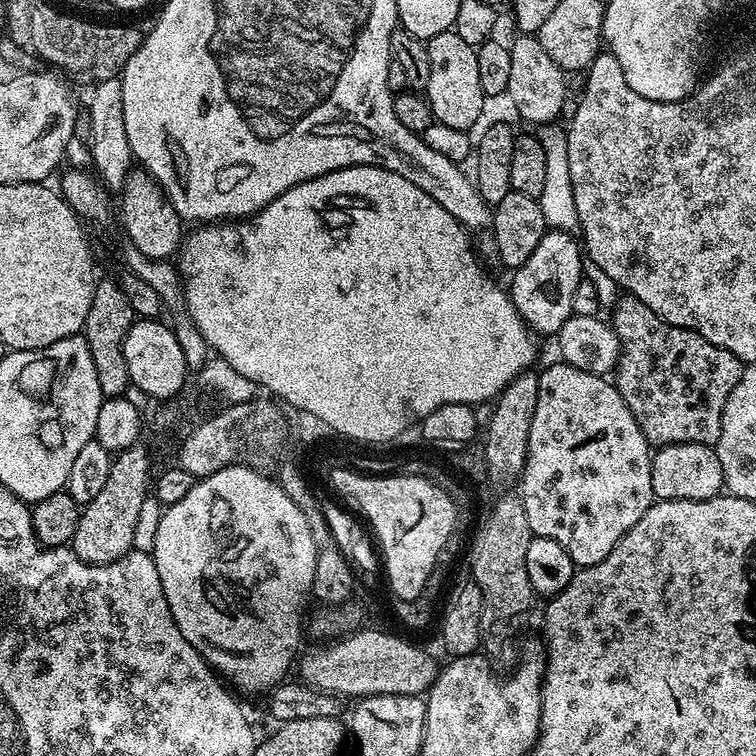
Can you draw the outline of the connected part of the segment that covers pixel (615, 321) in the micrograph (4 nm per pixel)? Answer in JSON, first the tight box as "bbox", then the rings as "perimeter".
{"bbox":[610,294,742,445],"perimeter":[[[624,294],[616,304],[616,313],[610,316],[612,329],[615,330],[620,343],[620,360],[616,364],[614,383],[622,394],[626,406],[630,406],[630,414],[634,414],[634,422],[642,430],[649,445],[666,444],[707,444],[715,445],[722,430],[722,410],[726,406],[726,398],[730,398],[730,390],[738,386],[738,378],[742,371],[742,361],[730,350],[722,350],[722,346],[714,346],[714,342],[706,342],[702,334],[689,328],[668,324],[650,306],[638,302],[638,298]]]}

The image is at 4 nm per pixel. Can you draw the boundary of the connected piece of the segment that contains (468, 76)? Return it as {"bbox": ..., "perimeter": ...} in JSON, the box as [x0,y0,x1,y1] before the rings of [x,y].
{"bbox":[426,30,486,132],"perimeter":[[[455,30],[438,34],[427,41],[428,86],[426,99],[435,123],[454,126],[454,130],[468,132],[480,120],[486,97],[478,79],[478,54],[470,42],[458,38]]]}

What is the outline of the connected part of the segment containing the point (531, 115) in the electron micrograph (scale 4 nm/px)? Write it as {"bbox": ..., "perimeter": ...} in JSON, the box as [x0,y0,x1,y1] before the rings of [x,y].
{"bbox":[506,34,568,126],"perimeter":[[[520,34],[516,41],[510,44],[510,82],[506,93],[507,99],[512,99],[516,112],[524,120],[529,120],[535,126],[548,126],[564,108],[564,99],[568,96],[568,88],[564,85],[566,74],[542,50],[542,42],[535,35]]]}

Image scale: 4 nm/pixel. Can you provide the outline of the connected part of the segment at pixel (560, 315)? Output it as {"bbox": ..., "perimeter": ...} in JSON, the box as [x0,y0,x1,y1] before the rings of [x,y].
{"bbox":[511,230,586,337],"perimeter":[[[549,230],[545,232],[542,242],[538,242],[534,254],[530,254],[523,266],[511,273],[512,301],[533,333],[541,337],[555,337],[560,327],[573,316],[574,290],[578,290],[578,282],[585,275],[584,264],[586,268],[581,243],[572,232]]]}

